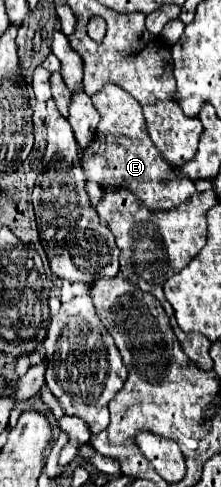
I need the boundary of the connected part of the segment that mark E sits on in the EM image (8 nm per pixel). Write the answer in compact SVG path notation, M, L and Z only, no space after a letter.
M105 85L91 99L95 109L101 113L101 121L99 129L95 131L95 141L91 141L87 153L81 153L81 167L87 179L99 183L101 189L129 189L151 211L175 209L175 201L181 203L195 195L195 183L189 177L171 171L173 167L155 149L145 129L147 125L141 105L127 91L119 89L117 85Z

